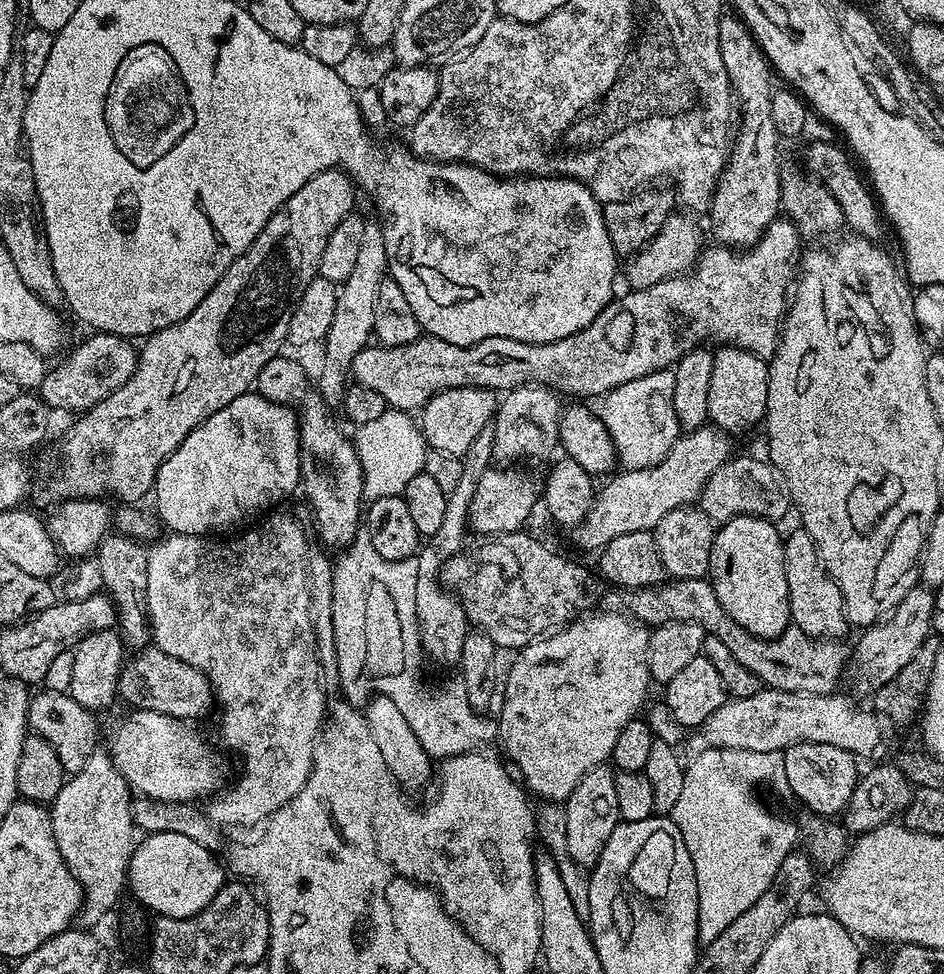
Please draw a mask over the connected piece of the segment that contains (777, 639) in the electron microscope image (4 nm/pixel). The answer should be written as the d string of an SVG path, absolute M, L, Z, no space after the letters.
M669 579L667 582L655 585L651 588L633 588L625 591L623 611L631 616L638 624L645 626L659 626L669 624L677 620L678 622L690 622L704 628L707 635L718 638L718 642L723 642L726 650L734 654L737 662L742 662L750 674L754 674L760 679L761 685L765 688L777 688L787 692L797 692L798 694L810 694L811 696L824 696L837 691L836 683L841 683L846 672L846 665L850 660L850 652L846 647L840 645L839 639L817 640L815 636L806 634L795 626L789 626L781 636L775 636L772 640L762 640L750 634L748 630L742 630L726 610L722 610L722 602L718 602L718 594L714 594L711 583L707 579L698 580L677 580Z

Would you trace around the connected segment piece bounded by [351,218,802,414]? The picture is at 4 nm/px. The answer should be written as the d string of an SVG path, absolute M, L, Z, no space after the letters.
M778 218L751 248L705 247L690 274L659 280L656 284L641 287L641 292L628 292L621 300L620 297L613 299L604 307L602 314L586 326L586 330L570 338L549 344L531 344L514 338L486 338L467 348L454 346L437 336L421 334L407 345L364 348L354 358L351 379L382 394L389 409L412 414L423 408L426 401L434 398L434 394L451 388L489 388L491 392L503 394L513 388L543 386L565 397L572 396L568 398L600 398L626 382L634 382L634 378L646 378L655 372L671 369L683 356L690 354L690 350L701 346L731 346L752 352L755 356L771 358L780 343L780 329L790 303L794 261L801 251L800 244L802 237L792 221Z

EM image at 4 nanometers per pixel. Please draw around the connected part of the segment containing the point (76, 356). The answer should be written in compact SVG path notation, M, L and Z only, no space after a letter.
M96 332L92 334L85 344L80 344L76 348L76 352L72 352L57 368L49 367L44 374L44 380L41 382L38 395L49 409L56 410L61 408L64 412L76 412L72 414L83 414L88 409L93 408L99 400L105 400L110 393L118 390L118 386L122 386L130 378L130 374L134 374L136 369L136 358L138 348L131 339L121 338L119 336L110 336L106 332Z

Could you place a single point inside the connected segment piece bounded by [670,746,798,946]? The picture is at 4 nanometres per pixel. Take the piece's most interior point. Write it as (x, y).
(736, 843)

